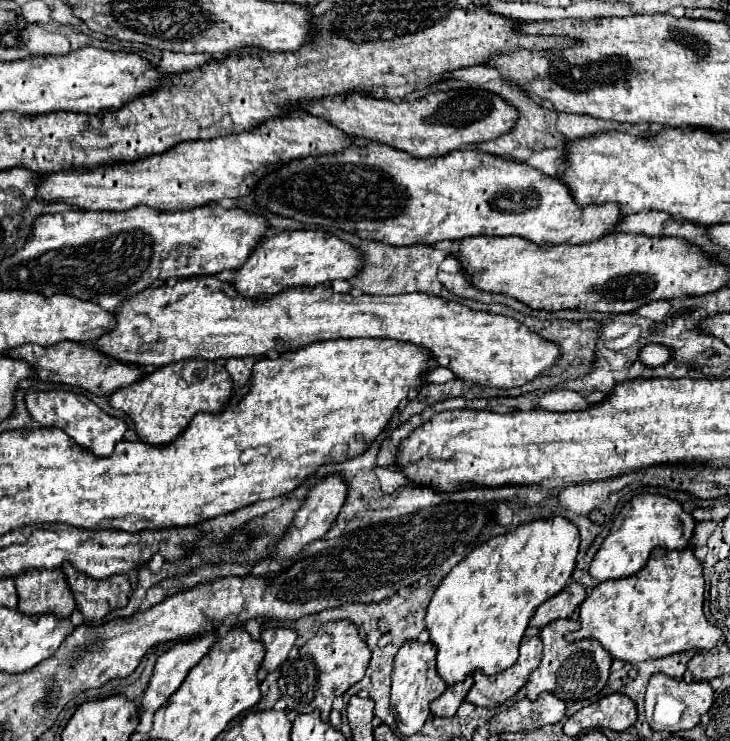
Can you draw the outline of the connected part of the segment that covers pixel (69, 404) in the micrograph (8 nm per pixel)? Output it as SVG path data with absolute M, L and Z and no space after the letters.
M50 390L50 392L28 392L26 406L30 416L44 428L60 428L64 430L76 444L88 448L96 456L112 456L114 446L124 438L126 422L122 418L106 414L84 394L76 394L72 390Z

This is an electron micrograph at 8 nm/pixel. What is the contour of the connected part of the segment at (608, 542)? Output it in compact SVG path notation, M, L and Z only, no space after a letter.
M636 494L630 502L624 504L620 514L616 516L610 534L604 538L600 550L596 552L590 574L598 580L616 580L636 574L646 566L646 560L654 548L668 548L668 550L680 550L690 546L692 534L684 532L682 522L682 504L676 500L670 500L660 494Z

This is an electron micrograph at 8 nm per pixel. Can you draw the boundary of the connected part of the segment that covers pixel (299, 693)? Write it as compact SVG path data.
M348 620L332 622L330 632L320 630L304 646L292 650L288 660L282 664L278 688L282 692L282 698L286 700L286 710L294 710L298 714L320 710L322 720L328 722L334 698L342 696L352 684L362 680L368 662L370 648L366 640L360 636L358 628Z

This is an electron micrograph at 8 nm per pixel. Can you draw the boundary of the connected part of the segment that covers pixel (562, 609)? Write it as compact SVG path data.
M570 582L562 592L558 592L556 596L552 596L544 604L540 604L540 608L536 608L536 612L530 620L530 626L544 628L546 624L550 624L558 618L568 618L582 604L584 598L586 598L584 586L578 582Z

